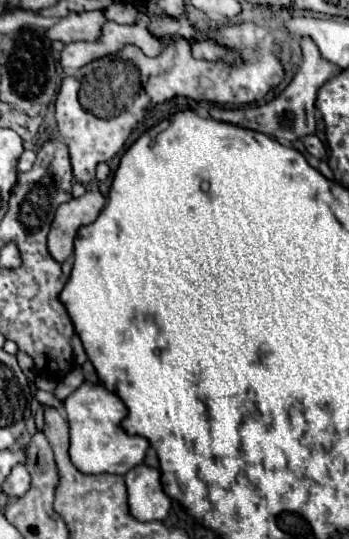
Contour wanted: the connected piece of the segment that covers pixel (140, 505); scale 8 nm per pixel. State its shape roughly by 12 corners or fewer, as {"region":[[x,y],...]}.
{"region":[[137,465],[125,475],[129,513],[163,521],[171,499],[159,471]]}

